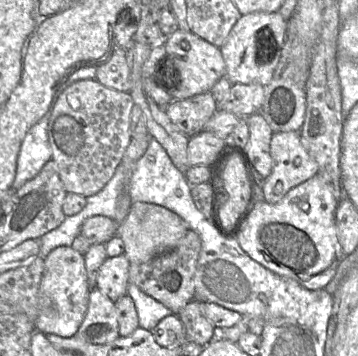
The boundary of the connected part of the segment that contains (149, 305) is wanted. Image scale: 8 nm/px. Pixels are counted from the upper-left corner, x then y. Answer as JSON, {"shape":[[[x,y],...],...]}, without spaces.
{"shape":[[[129,283],[127,294],[133,299],[138,314],[139,327],[146,330],[153,328],[166,316],[172,315],[170,309]]]}

